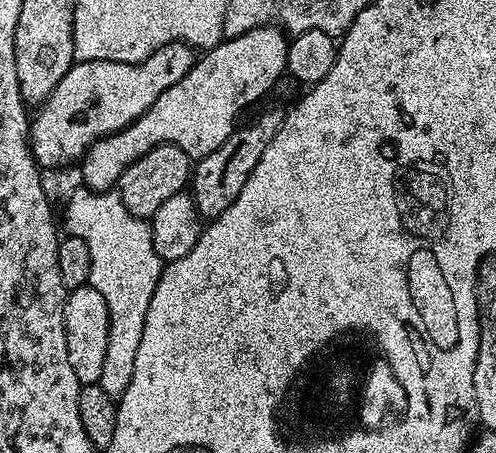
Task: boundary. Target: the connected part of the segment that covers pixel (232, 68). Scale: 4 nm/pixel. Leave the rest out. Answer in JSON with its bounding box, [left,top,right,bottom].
[81,25,288,193]

